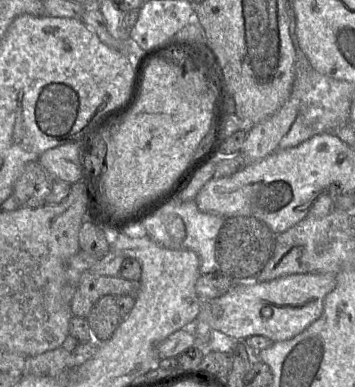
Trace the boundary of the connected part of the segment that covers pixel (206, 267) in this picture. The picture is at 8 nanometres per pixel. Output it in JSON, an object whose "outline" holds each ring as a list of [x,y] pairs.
{"outline":[[[177,199],[160,208],[142,222],[131,225],[123,234],[129,236],[148,236],[167,249],[185,249],[195,252],[199,258],[201,274],[220,272],[217,261],[217,238],[226,218],[224,216],[202,212],[194,201],[184,202]]]}

